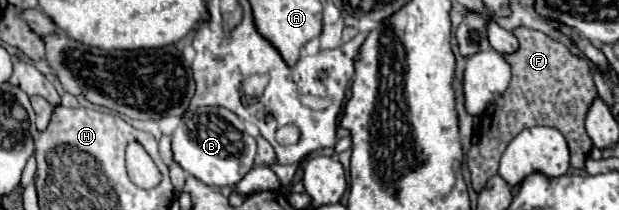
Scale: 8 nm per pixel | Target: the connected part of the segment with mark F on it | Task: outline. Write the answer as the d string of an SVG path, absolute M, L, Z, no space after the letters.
M519 27L513 33L519 39L519 51L513 55L505 55L511 65L513 79L501 99L495 101L493 109L483 113L479 127L479 143L473 145L467 153L471 183L475 191L481 191L499 169L499 159L507 147L507 143L519 135L523 129L545 125L555 127L567 139L571 161L575 169L583 169L591 151L591 139L585 131L585 117L591 103L597 97L597 87L593 81L591 65L579 55L571 53L563 43L551 39L549 35L533 29Z

